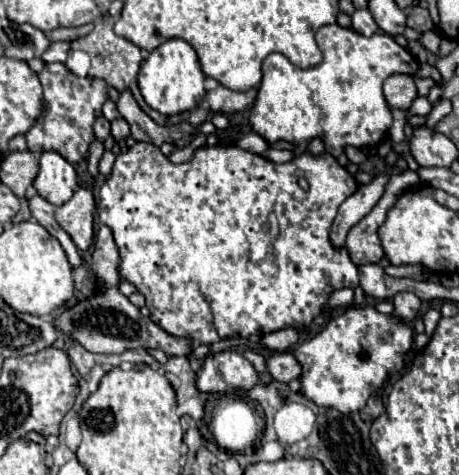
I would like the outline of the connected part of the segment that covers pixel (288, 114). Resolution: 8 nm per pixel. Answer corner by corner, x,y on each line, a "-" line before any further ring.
339,24
321,26
315,34
317,45
323,52
323,62
313,68
297,68
291,64
283,54
269,54
263,60
263,80
257,92
257,100
251,108
251,128
255,134
265,138
267,142
295,142
307,144
313,138
321,138
325,148
335,158
343,154
343,148
357,146
357,148
373,148
383,138
387,138
387,130
393,122
391,106
383,96
383,82
393,74
415,74
419,70
417,58
401,48
389,34
373,34
365,38
351,28
341,28

